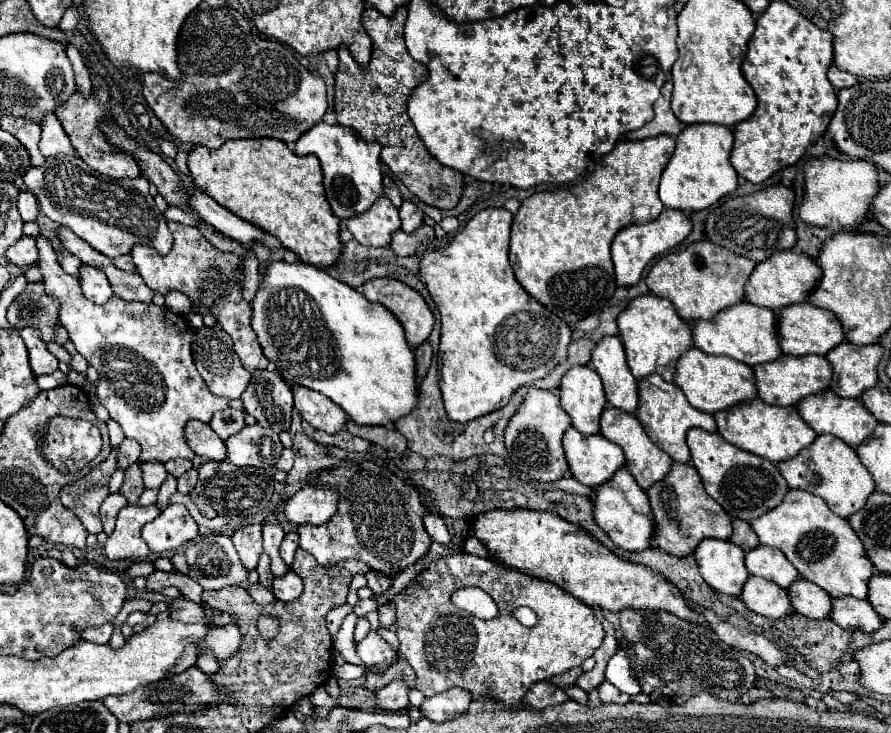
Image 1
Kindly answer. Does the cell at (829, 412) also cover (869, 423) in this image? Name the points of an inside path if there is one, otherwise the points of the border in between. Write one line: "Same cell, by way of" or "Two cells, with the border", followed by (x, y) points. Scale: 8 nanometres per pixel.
Same cell, by way of (849, 418)

